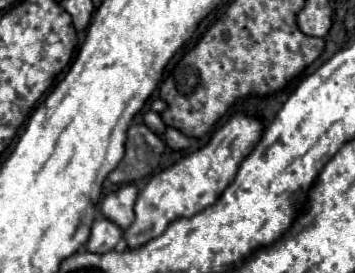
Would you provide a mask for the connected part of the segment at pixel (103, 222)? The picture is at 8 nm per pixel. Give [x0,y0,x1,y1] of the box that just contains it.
[87,217,123,253]

